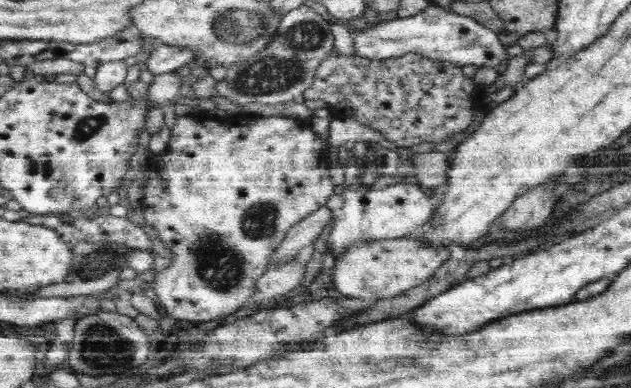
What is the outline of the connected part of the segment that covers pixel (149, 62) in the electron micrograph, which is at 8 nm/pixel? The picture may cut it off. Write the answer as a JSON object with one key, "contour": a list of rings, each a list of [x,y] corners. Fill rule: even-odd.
{"contour":[[[158,42],[146,60],[146,68],[155,76],[173,72],[193,60],[191,51]]]}

